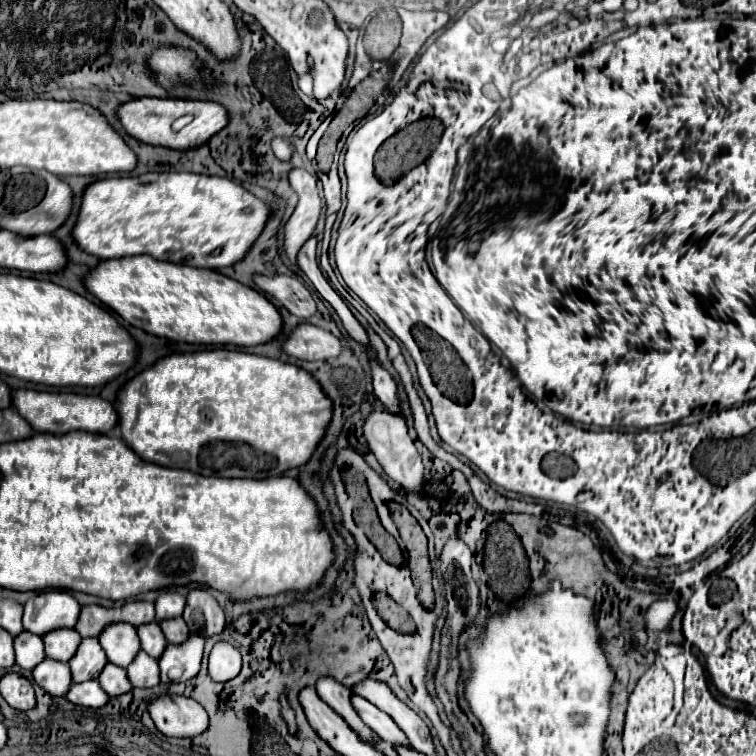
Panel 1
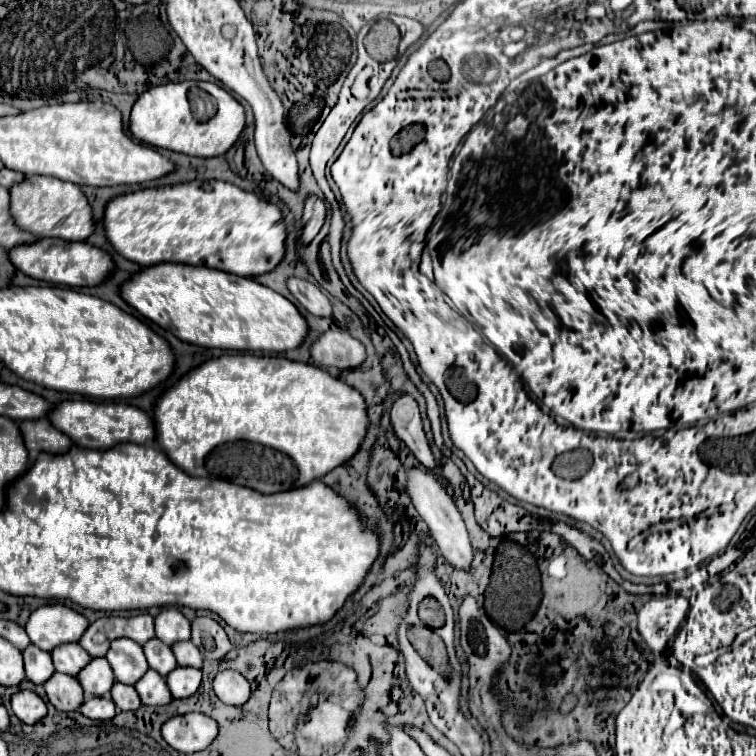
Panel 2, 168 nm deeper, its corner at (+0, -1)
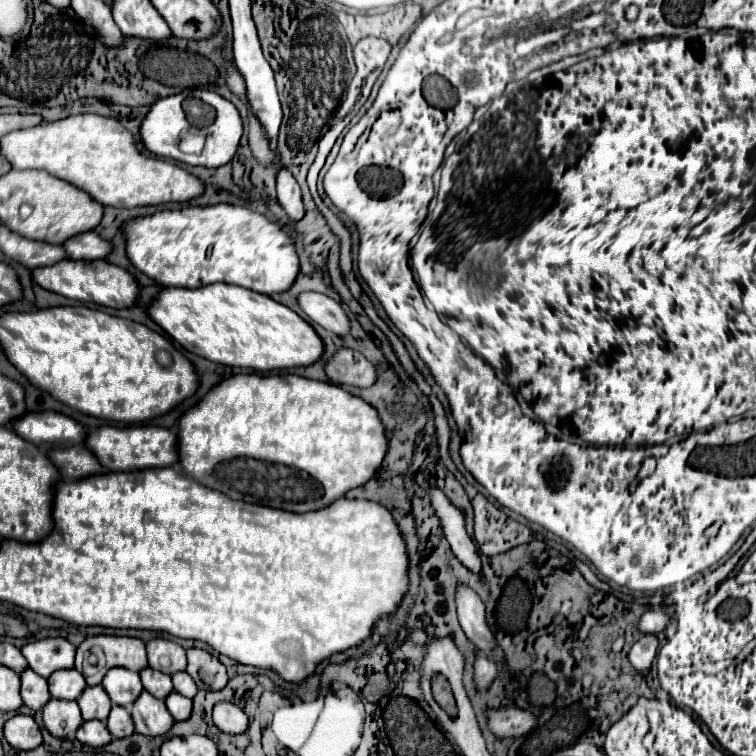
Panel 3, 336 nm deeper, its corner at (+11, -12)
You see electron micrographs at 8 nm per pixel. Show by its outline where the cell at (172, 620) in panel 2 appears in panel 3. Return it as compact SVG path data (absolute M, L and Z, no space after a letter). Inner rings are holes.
M152 638L146 642L148 664L164 674L186 670L186 652L168 638Z

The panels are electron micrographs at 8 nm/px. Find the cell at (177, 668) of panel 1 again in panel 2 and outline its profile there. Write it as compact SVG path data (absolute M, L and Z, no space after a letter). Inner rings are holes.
M177 667L175 671L169 673L167 685L169 685L175 699L191 697L201 685L201 671L191 669L191 667Z

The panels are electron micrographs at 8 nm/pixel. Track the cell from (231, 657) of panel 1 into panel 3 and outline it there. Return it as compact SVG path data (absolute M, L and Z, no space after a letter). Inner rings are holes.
M226 700L216 702L212 718L214 718L214 724L228 734L240 734L248 728L248 716L234 702L226 702Z

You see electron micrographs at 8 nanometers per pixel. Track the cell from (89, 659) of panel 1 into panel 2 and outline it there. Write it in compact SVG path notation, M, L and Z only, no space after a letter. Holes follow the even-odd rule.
M93 659L79 673L77 679L79 679L87 697L107 697L113 683L115 683L115 677L111 673L111 665L105 659Z

